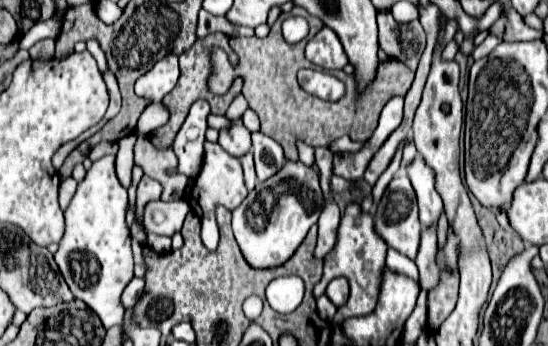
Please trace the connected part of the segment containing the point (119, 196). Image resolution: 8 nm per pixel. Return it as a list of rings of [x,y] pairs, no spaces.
[[[104,156],[92,164],[86,178],[66,208],[66,232],[54,254],[56,264],[72,294],[84,300],[102,320],[104,328],[124,326],[126,308],[120,300],[126,284],[134,278],[134,256],[130,246],[130,228],[126,224],[128,192],[116,178],[116,156]]]

